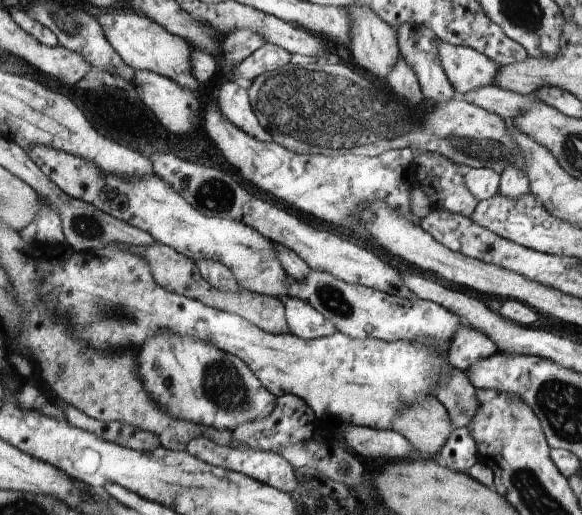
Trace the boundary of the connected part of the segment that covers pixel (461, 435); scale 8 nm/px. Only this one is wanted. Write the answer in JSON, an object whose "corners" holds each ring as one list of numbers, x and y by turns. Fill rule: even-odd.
{"corners":[[467,427,454,429,441,453,447,467,461,472,471,468,481,456,476,450,475,439]]}

